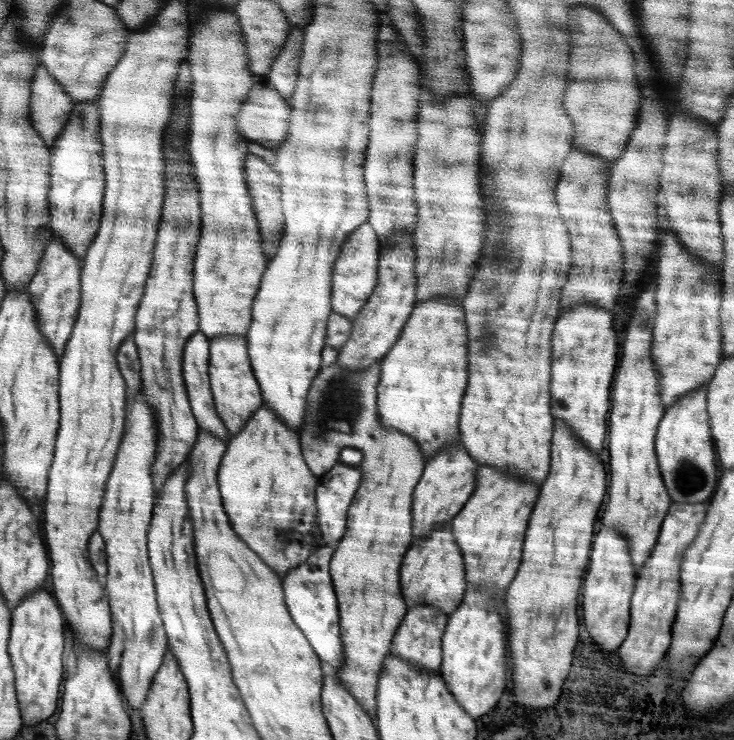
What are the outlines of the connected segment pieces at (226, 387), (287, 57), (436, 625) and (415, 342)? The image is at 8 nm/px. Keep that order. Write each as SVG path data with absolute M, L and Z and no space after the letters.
M220 335L212 340L212 362L210 374L213 383L213 392L217 401L218 412L226 421L228 436L241 434L245 430L246 423L254 416L254 413L264 404L264 398L260 391L260 385L252 371L248 358L247 335Z
M294 27L290 32L289 42L281 49L280 55L274 59L266 77L270 79L273 87L286 99L294 92L299 71L299 61L303 56L303 38L305 27Z
M432 605L408 608L408 614L405 615L404 622L401 623L400 630L393 639L392 652L426 671L439 672L441 664L444 662L446 622L449 622L449 616Z
M438 297L426 302L416 302L416 310L410 316L410 324L405 324L401 338L394 343L392 350L382 358L381 382L377 384L377 405L382 424L394 426L408 436L414 436L421 445L425 460L437 455L444 447L450 447L461 441L460 415L464 390L468 384L468 338L464 324L462 302L452 297Z

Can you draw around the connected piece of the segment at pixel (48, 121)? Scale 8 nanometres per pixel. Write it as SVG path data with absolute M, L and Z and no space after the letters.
M42 65L36 76L33 82L32 118L38 132L45 137L46 144L54 148L58 137L69 125L77 104L48 67Z

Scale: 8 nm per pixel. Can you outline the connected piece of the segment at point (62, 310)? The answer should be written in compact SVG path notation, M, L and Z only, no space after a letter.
M54 236L50 241L49 250L45 251L45 258L38 275L30 283L30 292L33 293L34 303L37 304L38 317L41 320L41 330L45 333L58 356L66 355L66 347L73 338L83 303L83 265L80 259L60 237Z

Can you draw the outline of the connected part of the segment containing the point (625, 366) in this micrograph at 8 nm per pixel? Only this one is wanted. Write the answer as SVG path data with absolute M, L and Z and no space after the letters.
M657 281L646 283L642 292L633 302L631 319L625 328L626 339L622 348L622 364L618 365L618 376L613 389L613 408L610 411L610 444L607 444L607 467L610 471L610 490L607 504L604 506L600 526L618 529L630 536L630 548L634 548L634 564L638 564L638 572L648 562L660 538L665 516L672 507L672 497L668 495L662 473L656 457L655 438L657 428L665 415L665 405L661 400L660 373L652 361L652 330L657 318Z

